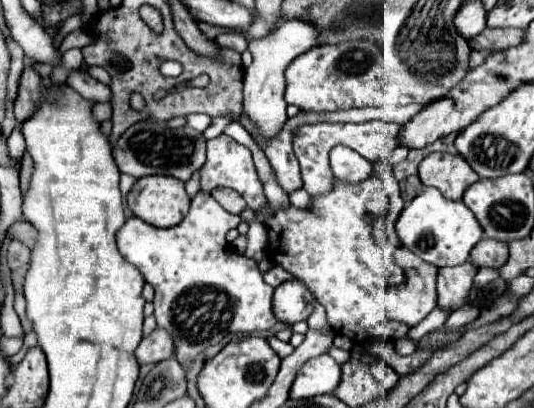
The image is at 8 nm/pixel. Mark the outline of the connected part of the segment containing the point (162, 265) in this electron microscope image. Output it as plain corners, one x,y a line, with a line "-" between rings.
198,191
190,213
170,229
156,229
138,217
126,221
118,231
122,257
140,269
154,287
154,317
176,341
176,359
184,369
208,345
216,345
230,331
264,331
276,323
272,313
274,289
265,283
258,263
222,247
224,235
244,219
228,213
220,203

